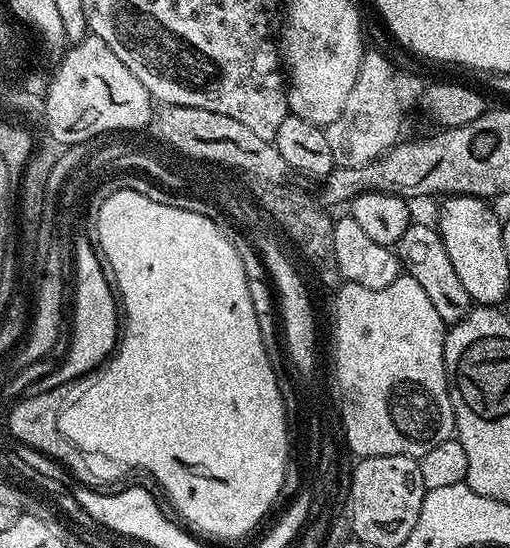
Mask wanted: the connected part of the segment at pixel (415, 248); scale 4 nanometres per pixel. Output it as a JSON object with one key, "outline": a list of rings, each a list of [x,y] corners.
{"outline":[[[410,223],[409,228],[396,242],[395,251],[407,275],[415,278],[415,282],[419,282],[423,290],[427,290],[427,298],[431,298],[435,311],[439,314],[439,318],[443,318],[446,326],[458,324],[460,320],[469,316],[475,305],[457,276],[451,258],[447,255],[447,246],[443,246],[441,233],[432,223]]]}

